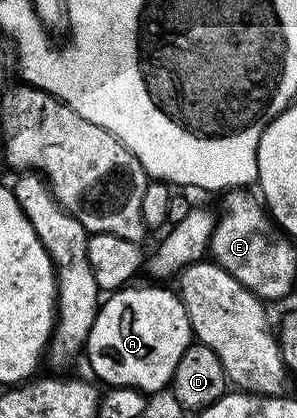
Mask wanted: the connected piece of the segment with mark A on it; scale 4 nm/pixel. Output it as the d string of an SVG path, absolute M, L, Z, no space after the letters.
M125 285L109 294L100 304L96 320L88 334L86 355L95 378L108 387L137 387L139 391L153 393L169 386L174 377L174 369L178 369L178 361L182 353L194 342L190 317L184 308L179 294L175 290L167 291L167 286L136 287Z

